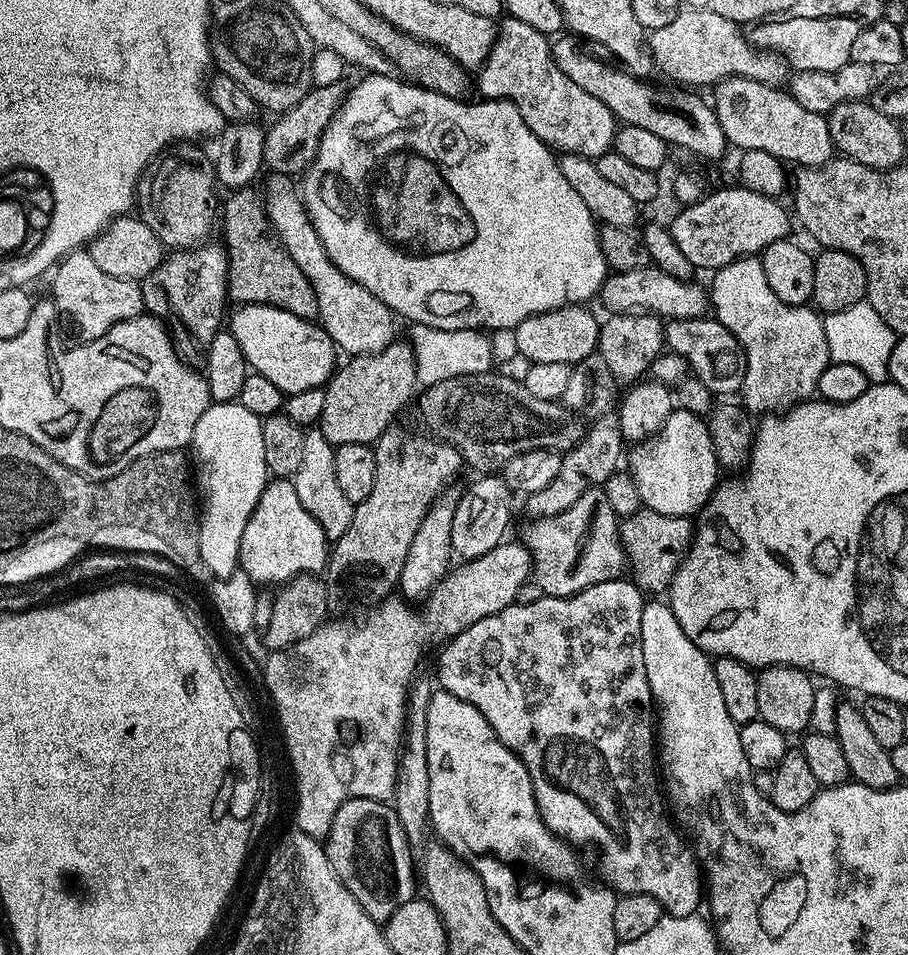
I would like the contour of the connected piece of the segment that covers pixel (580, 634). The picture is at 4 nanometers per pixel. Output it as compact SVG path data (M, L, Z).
M621 578L619 580L607 580L606 582L598 582L594 586L590 586L586 590L582 590L573 596L545 596L541 595L540 600L536 600L533 604L524 604L525 602L517 602L506 606L506 610L498 610L498 614L490 614L490 618L482 618L482 622L474 622L474 626L470 626L466 630L462 630L451 640L443 645L444 653L440 656L440 684L439 687L445 692L454 694L454 698L462 698L462 702L470 702L470 706L474 706L482 714L482 718L486 718L486 722L490 722L490 726L494 730L494 734L498 734L498 738L513 752L514 755L526 766L526 770L532 779L534 786L534 794L536 795L536 805L540 810L540 817L546 822L546 826L555 836L568 841L573 846L581 846L580 844L597 844L600 847L600 868L604 871L607 887L611 888L617 894L629 896L630 894L650 894L650 898L654 898L661 906L664 907L665 913L669 916L691 916L697 911L696 908L702 904L702 868L698 863L693 849L684 845L684 840L678 833L672 829L673 821L670 819L669 813L666 811L666 800L662 795L662 780L658 775L658 740L654 735L654 697L650 690L650 682L646 678L646 662L642 662L642 610L646 603L645 593L636 587L631 579Z

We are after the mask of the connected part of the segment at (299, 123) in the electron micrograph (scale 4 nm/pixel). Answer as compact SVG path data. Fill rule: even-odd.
M324 84L321 88L309 87L308 92L290 110L279 113L264 133L264 163L269 173L278 176L299 177L308 171L316 160L320 139L330 126L334 114L344 102L346 88L340 84Z

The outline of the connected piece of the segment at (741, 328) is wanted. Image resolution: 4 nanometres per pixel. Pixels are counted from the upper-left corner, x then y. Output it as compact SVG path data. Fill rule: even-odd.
M759 255L744 256L729 264L720 264L715 272L716 277L710 283L710 304L714 317L737 339L745 354L742 389L745 409L753 414L783 414L803 404L817 391L819 378L830 363L824 316L815 307L782 302L778 294L770 290L770 282L766 282L766 270L762 270Z

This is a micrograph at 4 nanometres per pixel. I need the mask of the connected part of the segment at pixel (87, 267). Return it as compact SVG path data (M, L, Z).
M73 250L55 265L56 277L52 280L50 299L55 302L57 312L68 316L76 323L81 341L102 338L118 322L141 315L145 311L144 295L135 280L116 278L98 266L88 250Z

